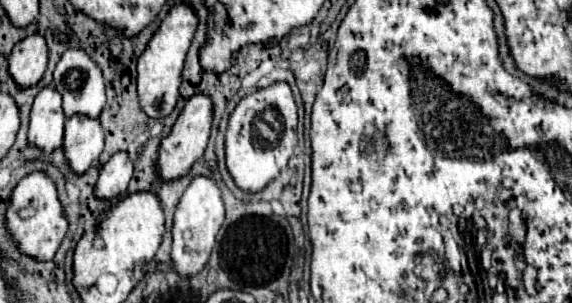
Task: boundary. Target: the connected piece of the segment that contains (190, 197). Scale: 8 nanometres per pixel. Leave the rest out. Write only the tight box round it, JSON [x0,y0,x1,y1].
[171,176,225,278]

